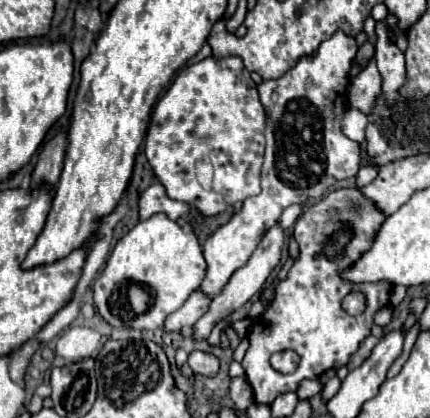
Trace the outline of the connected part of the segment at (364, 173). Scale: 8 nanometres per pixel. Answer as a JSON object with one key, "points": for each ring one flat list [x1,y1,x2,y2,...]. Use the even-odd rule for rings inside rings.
{"points":[[362,164,360,170,358,170,358,174,356,174,356,186,358,186,358,188,364,188,366,184,370,184,370,182,376,178,376,174,378,174,378,168]]}

